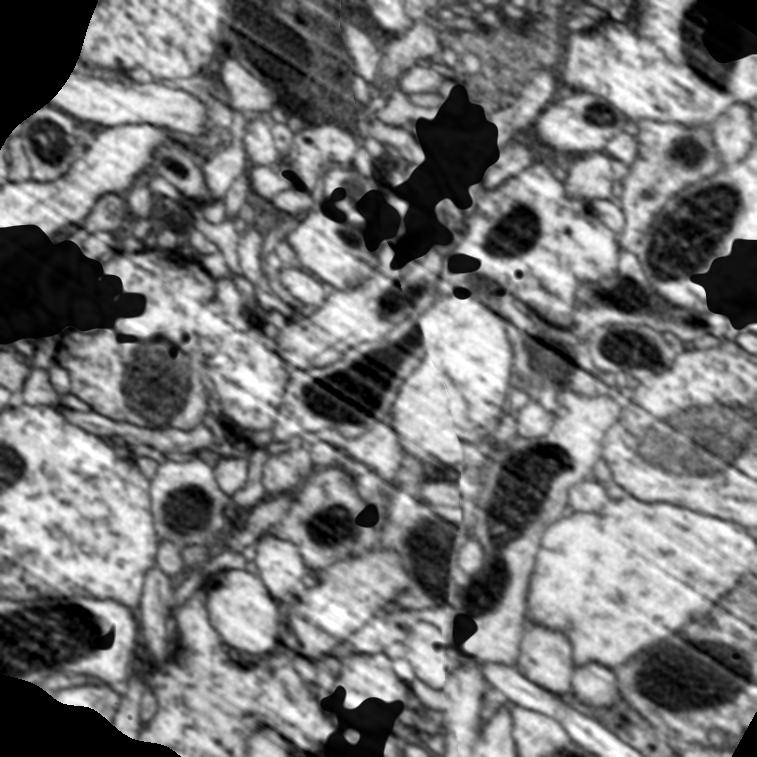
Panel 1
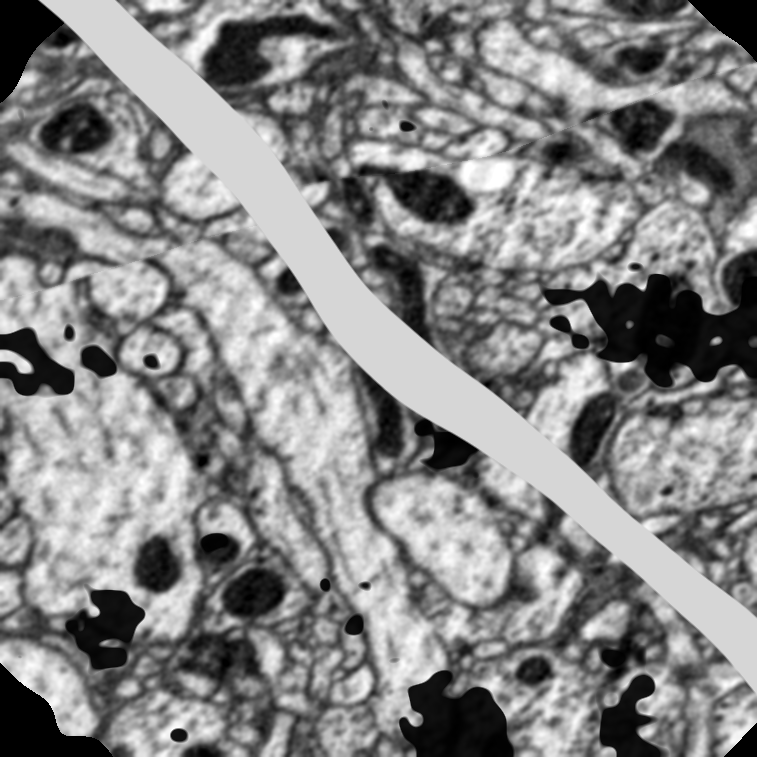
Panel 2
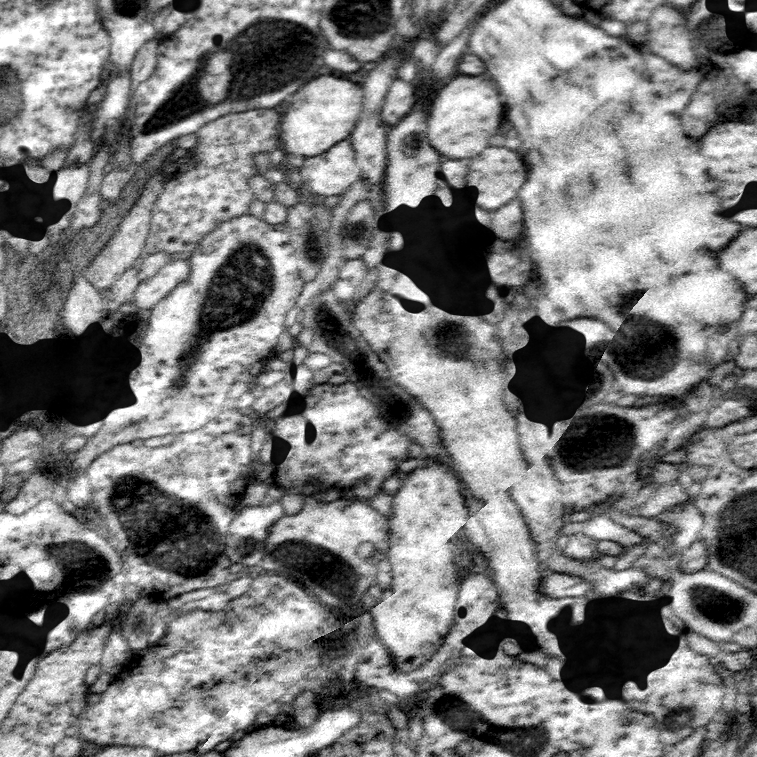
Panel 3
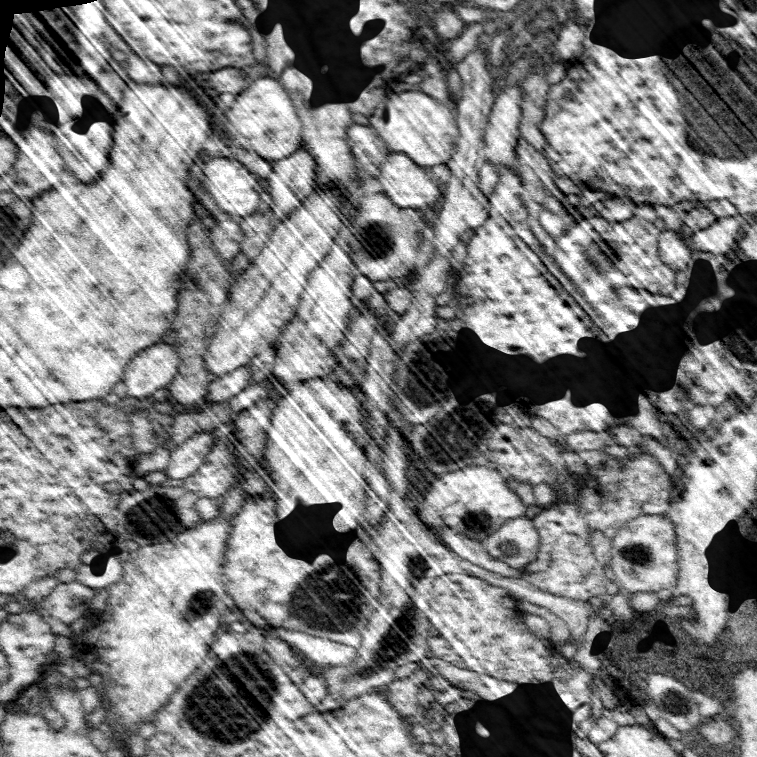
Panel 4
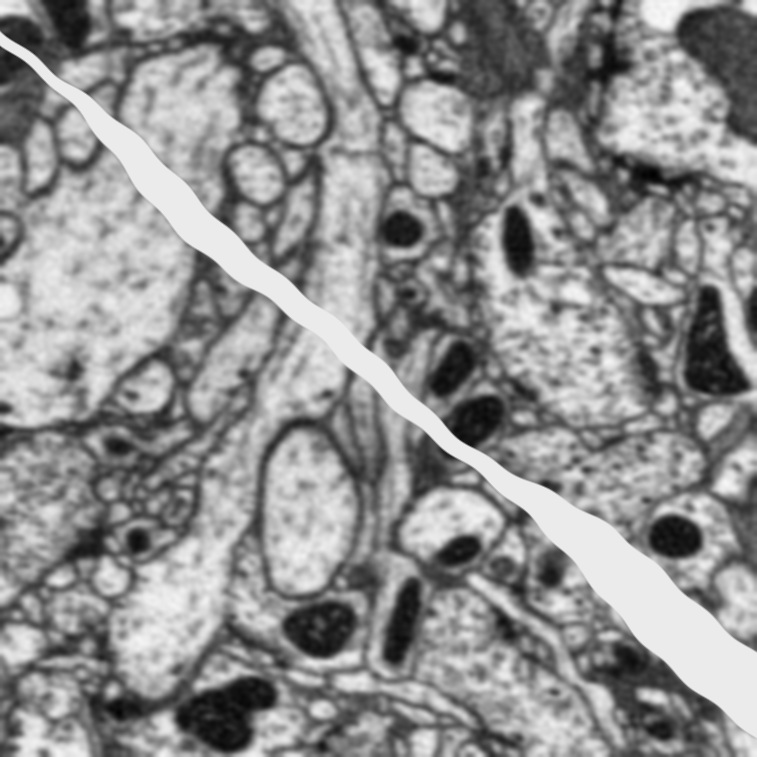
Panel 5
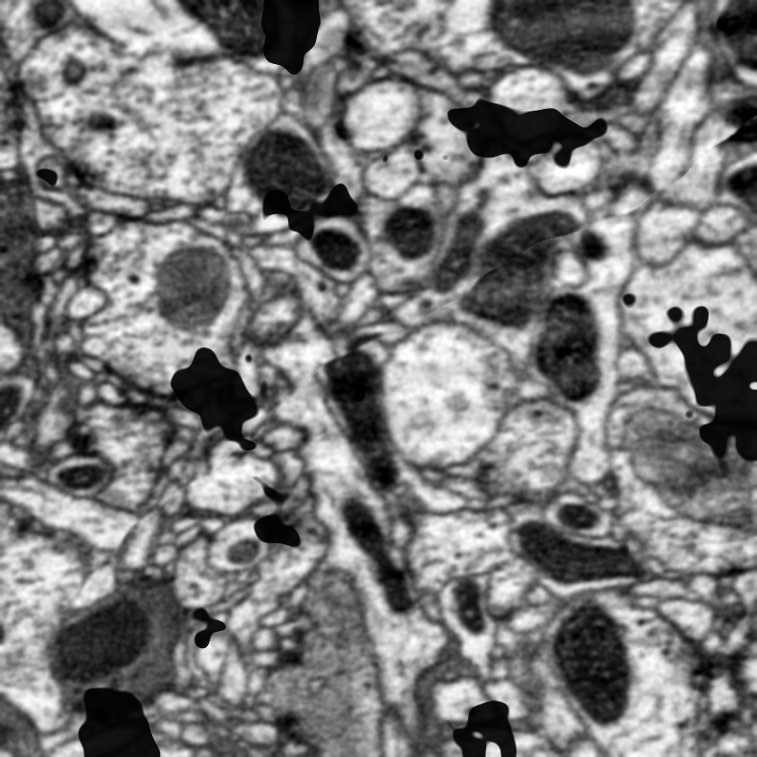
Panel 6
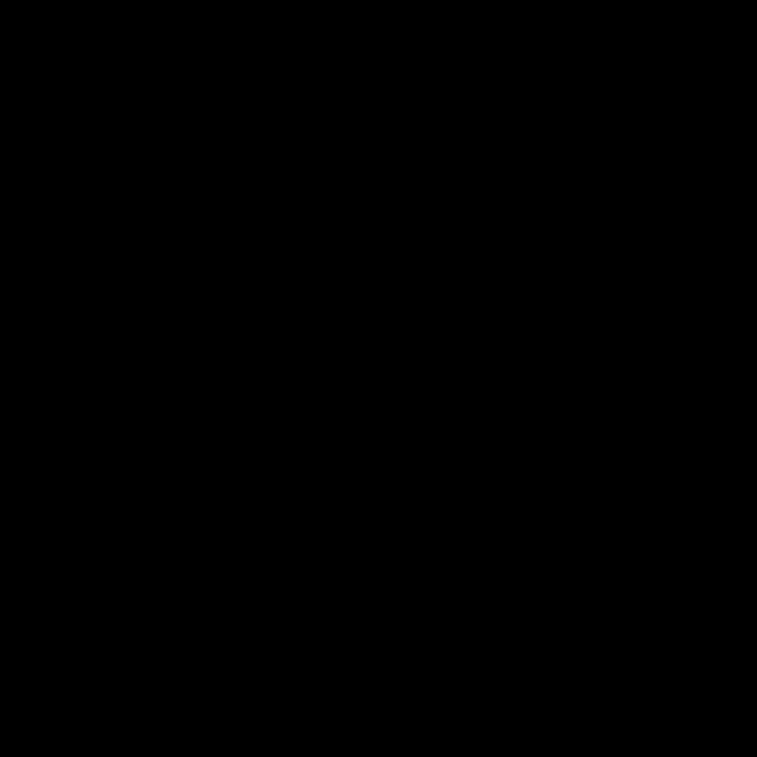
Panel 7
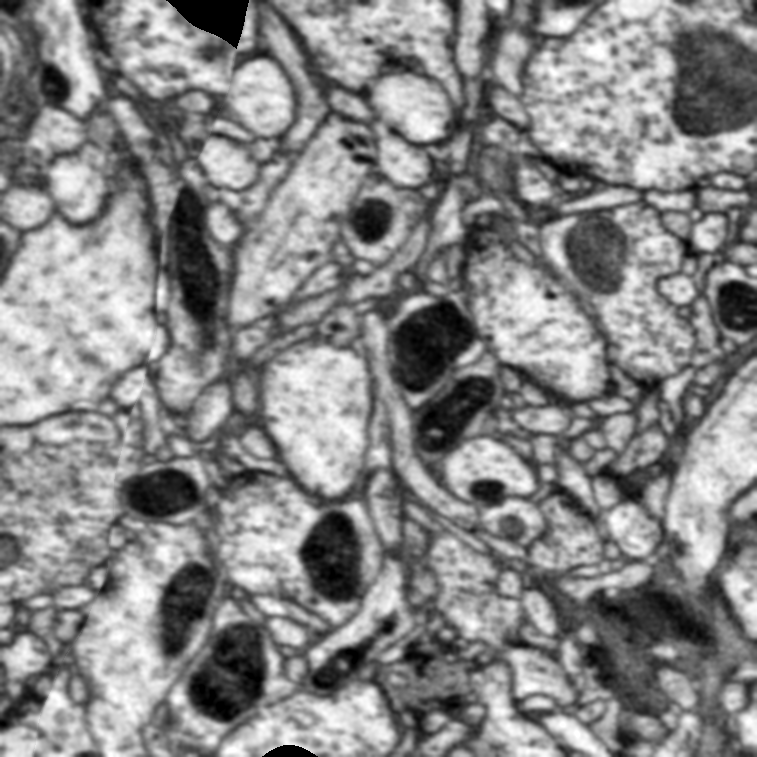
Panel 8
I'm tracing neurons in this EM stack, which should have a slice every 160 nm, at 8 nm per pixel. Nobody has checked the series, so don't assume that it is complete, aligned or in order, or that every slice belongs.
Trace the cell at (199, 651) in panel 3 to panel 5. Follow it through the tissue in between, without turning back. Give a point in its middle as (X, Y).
(465, 650)

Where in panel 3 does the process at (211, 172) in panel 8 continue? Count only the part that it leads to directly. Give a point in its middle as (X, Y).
(496, 175)

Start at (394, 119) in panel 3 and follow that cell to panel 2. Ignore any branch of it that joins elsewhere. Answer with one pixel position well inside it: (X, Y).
(141, 220)

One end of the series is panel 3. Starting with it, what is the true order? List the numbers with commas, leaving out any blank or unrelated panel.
3, 2, 5, 4, 8, 1, 6

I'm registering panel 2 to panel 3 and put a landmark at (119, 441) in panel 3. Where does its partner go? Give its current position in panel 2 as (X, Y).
(652, 211)

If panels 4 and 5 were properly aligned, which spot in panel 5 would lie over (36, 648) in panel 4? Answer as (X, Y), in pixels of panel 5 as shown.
(30, 655)

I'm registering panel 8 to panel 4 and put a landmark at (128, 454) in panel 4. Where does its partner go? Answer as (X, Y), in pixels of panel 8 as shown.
(134, 433)

